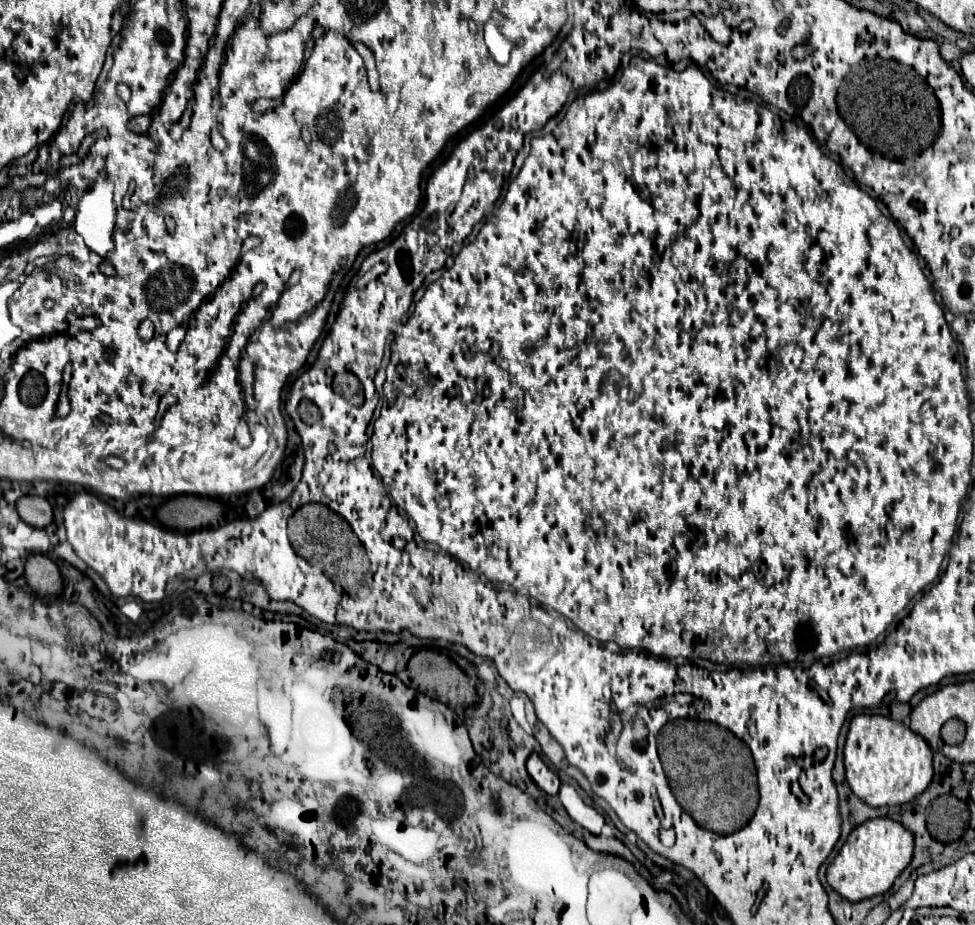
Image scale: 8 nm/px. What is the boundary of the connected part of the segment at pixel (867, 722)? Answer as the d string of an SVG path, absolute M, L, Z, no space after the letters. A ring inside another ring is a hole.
M855 716L845 742L847 782L869 806L901 806L921 796L933 782L933 752L907 724L885 716Z

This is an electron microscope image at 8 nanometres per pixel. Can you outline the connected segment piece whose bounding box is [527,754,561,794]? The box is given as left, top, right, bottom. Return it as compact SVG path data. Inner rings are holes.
M531 754L529 760L527 760L527 772L529 776L535 780L535 784L547 792L547 794L557 794L561 782L557 778L557 774L541 760L539 754Z

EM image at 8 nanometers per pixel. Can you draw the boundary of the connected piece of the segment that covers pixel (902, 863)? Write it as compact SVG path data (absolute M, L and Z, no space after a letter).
M873 818L857 826L827 868L829 886L849 902L861 902L891 890L899 874L911 864L915 850L913 834L897 820Z

